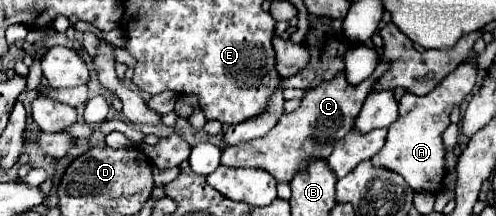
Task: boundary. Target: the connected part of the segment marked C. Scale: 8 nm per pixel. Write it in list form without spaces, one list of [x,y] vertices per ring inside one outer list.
[[[378,62],[374,74],[356,86],[346,80],[344,72],[338,72],[332,80],[326,80],[324,84],[308,90],[304,94],[300,106],[294,112],[284,114],[280,118],[280,122],[266,136],[252,140],[250,144],[226,148],[222,152],[222,164],[236,166],[236,168],[238,166],[262,168],[262,170],[270,172],[276,178],[276,182],[290,182],[306,158],[328,158],[330,156],[334,144],[338,140],[342,140],[342,136],[346,136],[346,132],[350,132],[354,128],[356,116],[362,110],[366,96],[372,92],[378,78],[388,70],[390,70],[388,62],[386,64]]]

